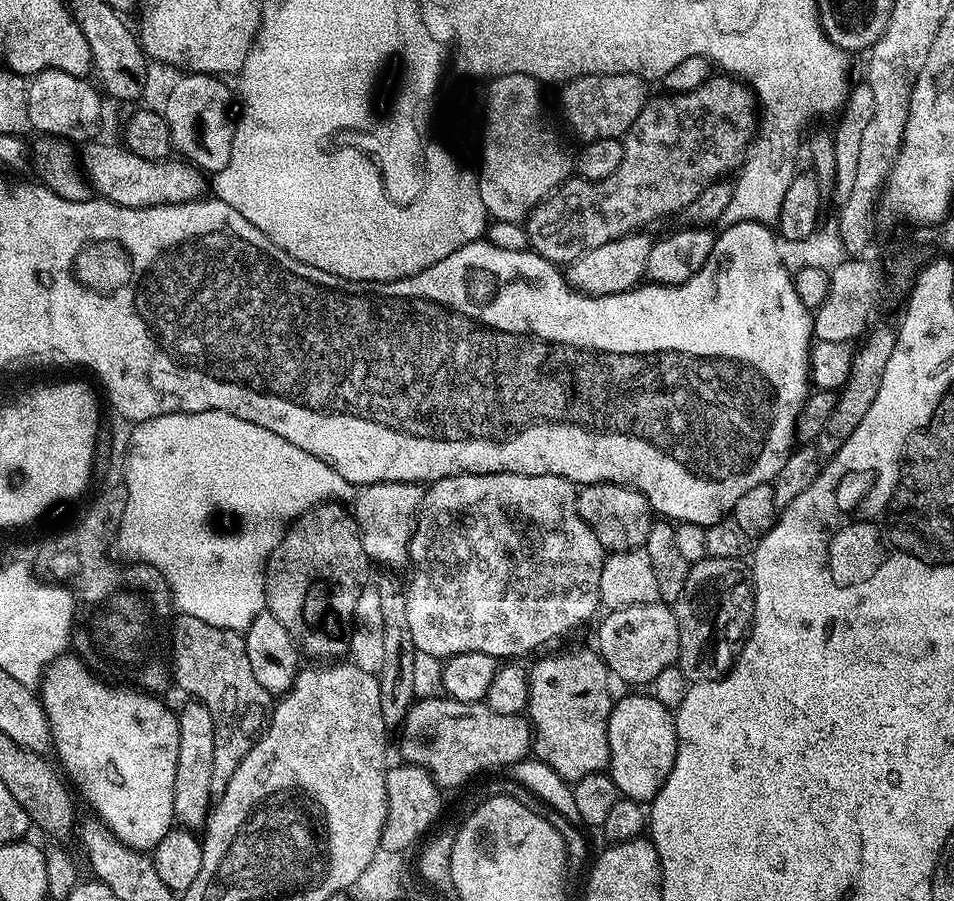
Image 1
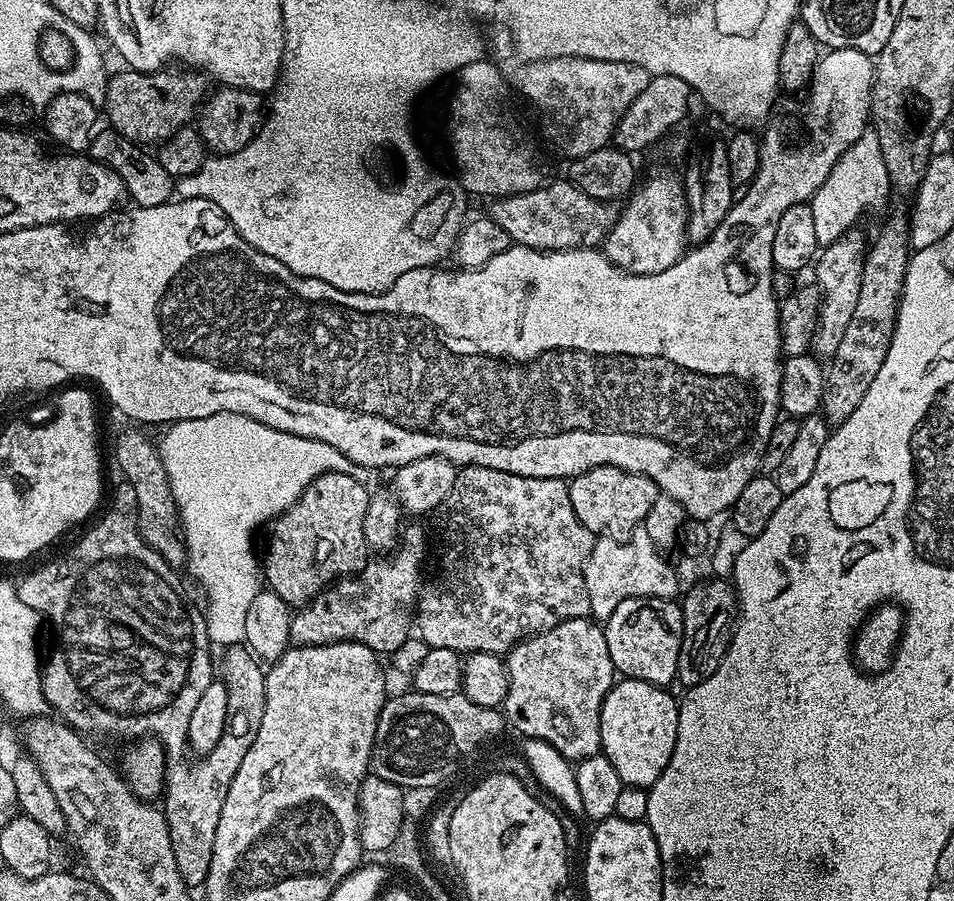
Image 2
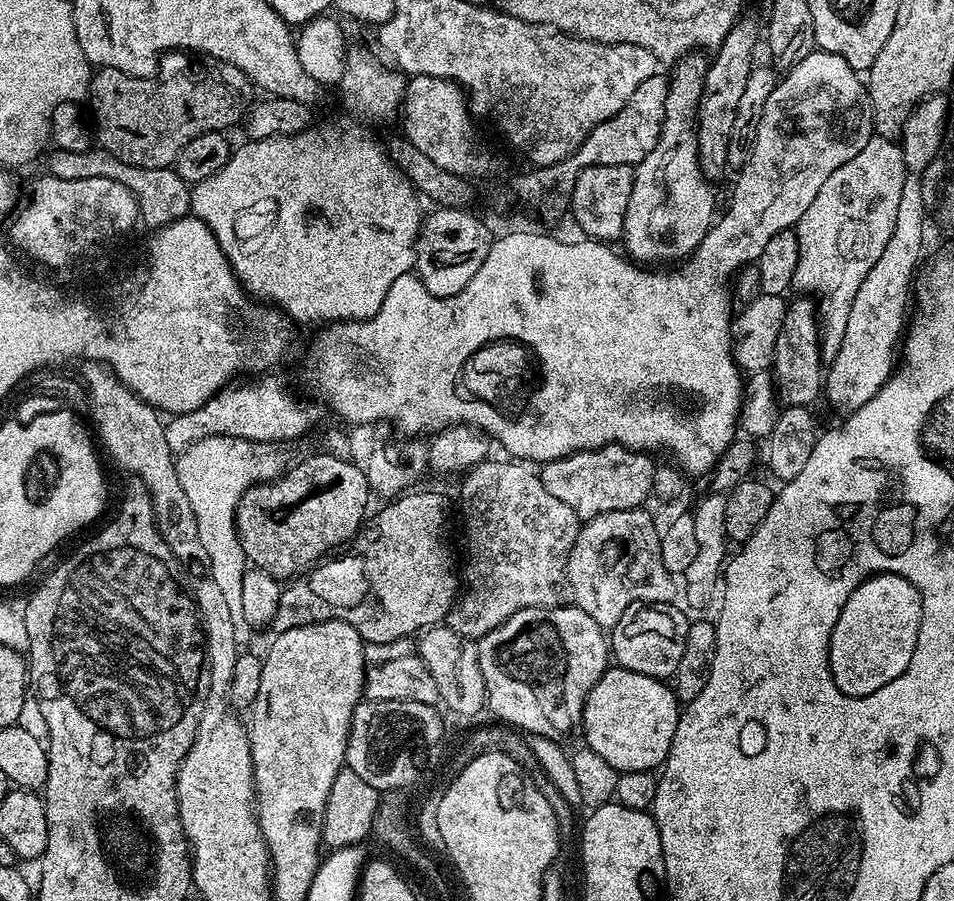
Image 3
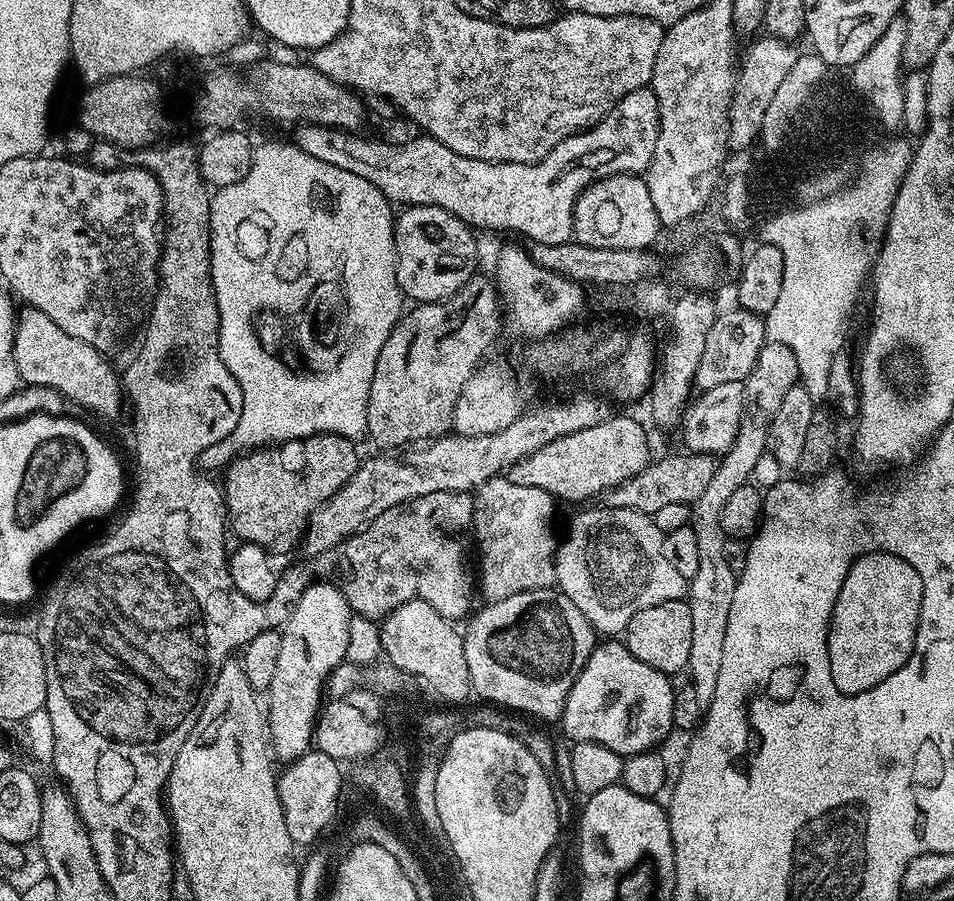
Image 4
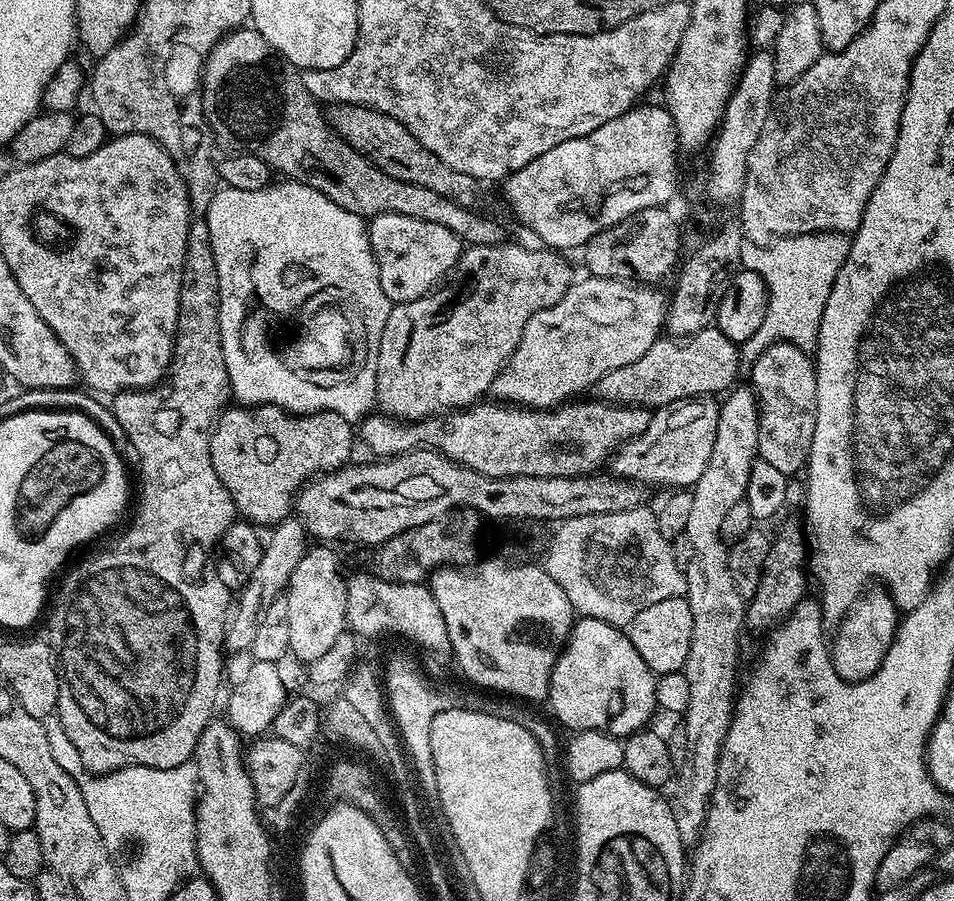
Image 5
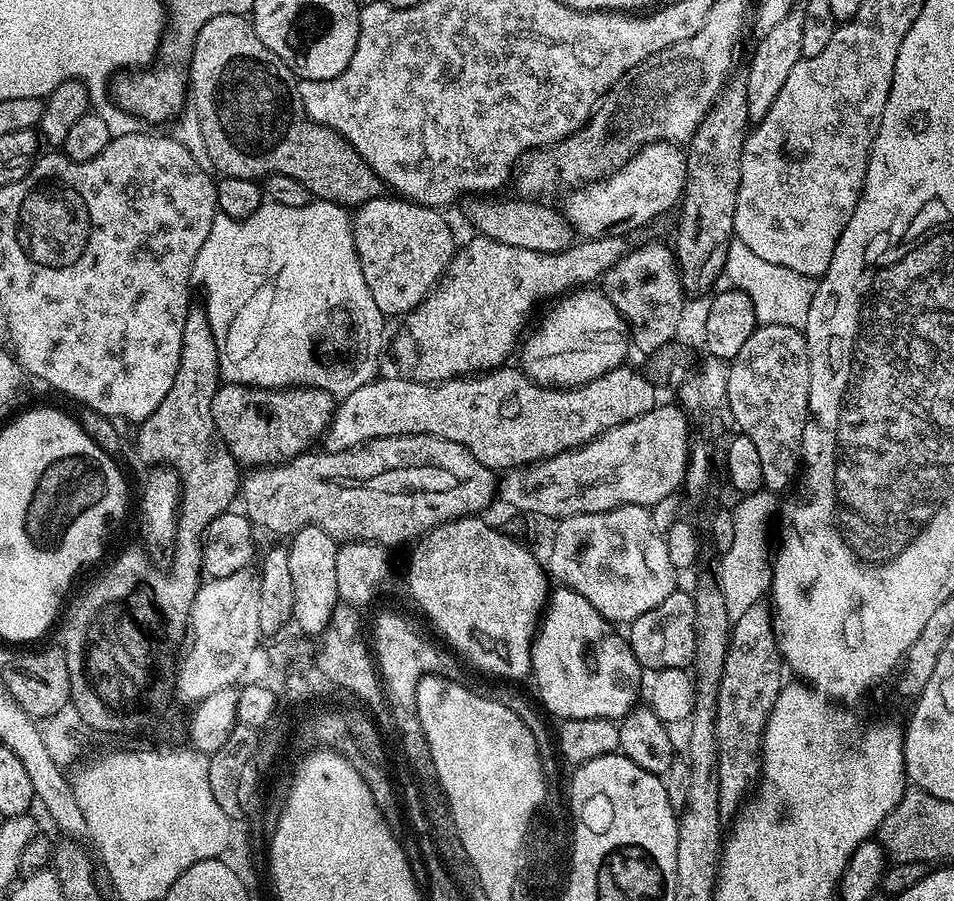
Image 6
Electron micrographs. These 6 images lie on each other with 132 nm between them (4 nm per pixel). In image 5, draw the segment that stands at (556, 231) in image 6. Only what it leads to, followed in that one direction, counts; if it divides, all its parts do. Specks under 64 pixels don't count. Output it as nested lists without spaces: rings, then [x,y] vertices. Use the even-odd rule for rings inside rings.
[[[333,104],[327,111],[328,126],[346,143],[354,146],[358,154],[378,166],[382,174],[390,174],[390,178],[402,178],[402,182],[414,182],[414,186],[427,186],[429,190],[442,194],[442,198],[450,198],[450,202],[463,208],[475,209],[479,205],[476,203],[480,200],[481,181],[446,166],[446,162],[442,162],[438,154],[426,150],[426,146],[422,146],[422,142],[418,142],[418,138],[414,138],[414,134],[410,134],[410,130],[406,130],[406,126],[402,126],[402,122],[398,122],[393,116],[353,104]]]

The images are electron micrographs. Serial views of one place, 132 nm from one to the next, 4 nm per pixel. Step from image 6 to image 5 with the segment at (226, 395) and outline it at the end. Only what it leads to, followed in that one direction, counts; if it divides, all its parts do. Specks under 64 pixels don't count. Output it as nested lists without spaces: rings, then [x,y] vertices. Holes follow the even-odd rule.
[[[273,404],[232,407],[225,407],[212,425],[208,437],[210,458],[214,474],[218,474],[222,486],[226,486],[230,498],[236,503],[237,513],[257,526],[275,526],[289,519],[300,489],[309,480],[317,479],[325,472],[335,472],[353,459],[354,424],[342,418],[342,414],[311,412],[309,416],[298,416],[295,412],[288,412]]]

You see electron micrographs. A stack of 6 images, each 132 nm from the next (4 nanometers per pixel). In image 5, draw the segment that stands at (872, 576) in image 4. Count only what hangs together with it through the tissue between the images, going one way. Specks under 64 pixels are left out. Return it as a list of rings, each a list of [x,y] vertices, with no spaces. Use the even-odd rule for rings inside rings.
[[[883,589],[861,595],[847,615],[837,625],[834,640],[830,642],[830,655],[835,672],[844,681],[864,681],[872,677],[885,660],[899,627],[900,612],[891,595]]]

